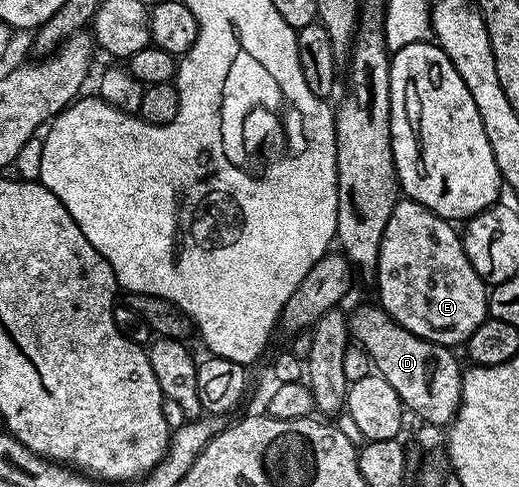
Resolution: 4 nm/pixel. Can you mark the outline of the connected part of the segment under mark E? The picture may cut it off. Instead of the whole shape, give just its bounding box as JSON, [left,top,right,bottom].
[377,200,489,348]

